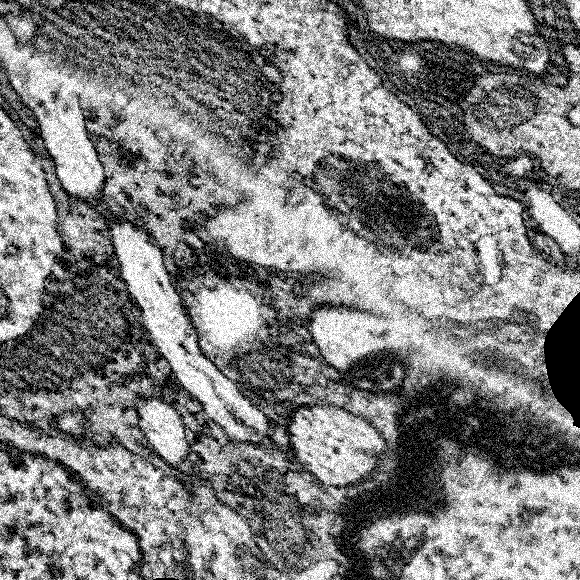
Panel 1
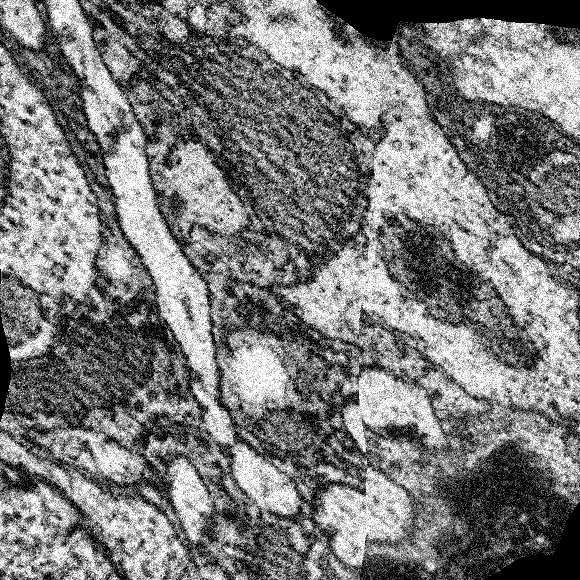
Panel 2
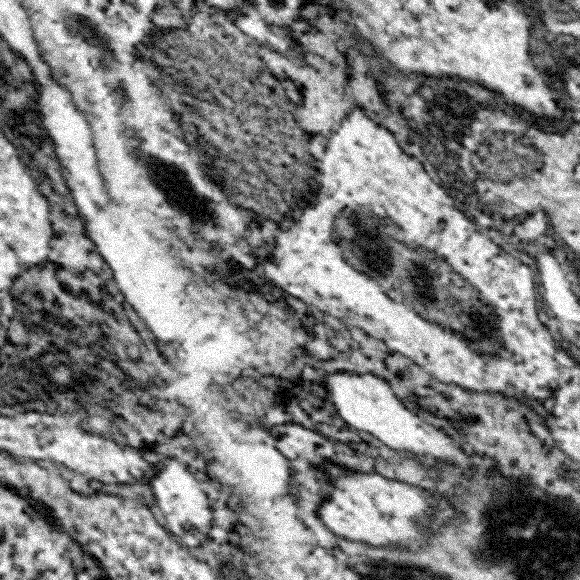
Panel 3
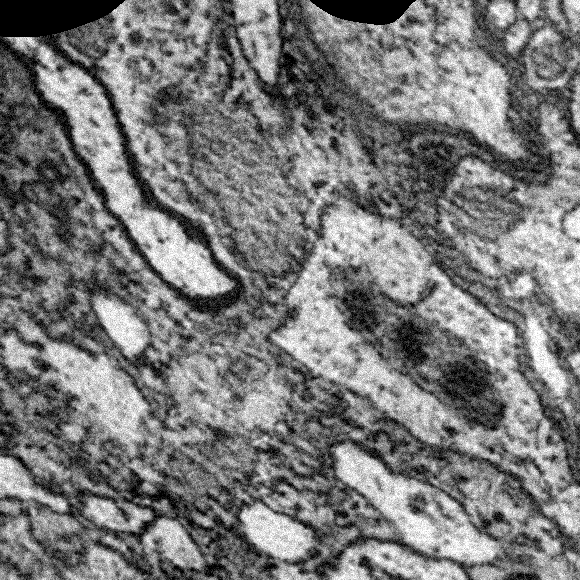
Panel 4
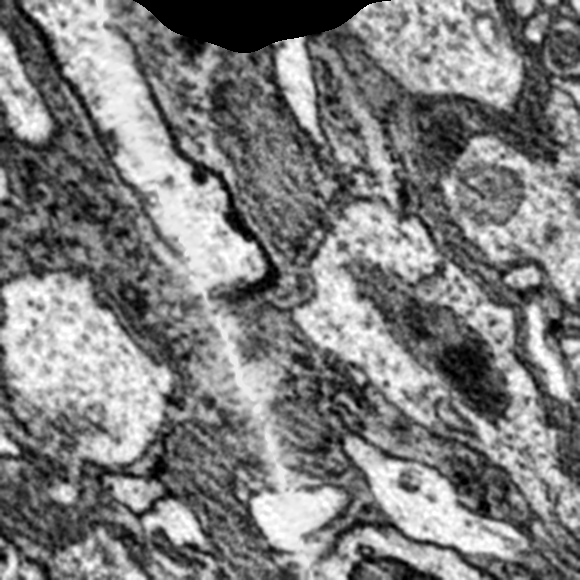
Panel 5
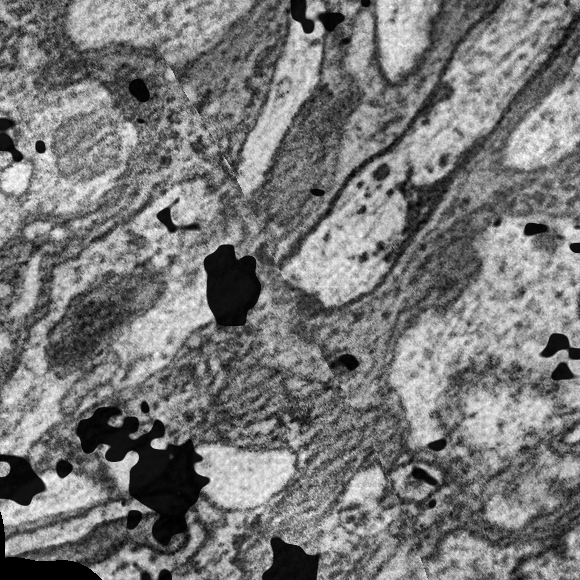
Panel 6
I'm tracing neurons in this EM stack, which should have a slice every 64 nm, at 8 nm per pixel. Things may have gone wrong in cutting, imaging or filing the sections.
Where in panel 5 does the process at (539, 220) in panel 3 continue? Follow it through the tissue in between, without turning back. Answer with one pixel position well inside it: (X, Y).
(527, 276)

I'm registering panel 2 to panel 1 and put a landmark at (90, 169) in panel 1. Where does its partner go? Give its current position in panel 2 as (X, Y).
(146, 206)

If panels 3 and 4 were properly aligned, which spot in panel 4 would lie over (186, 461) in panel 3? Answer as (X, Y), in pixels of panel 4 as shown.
(167, 506)

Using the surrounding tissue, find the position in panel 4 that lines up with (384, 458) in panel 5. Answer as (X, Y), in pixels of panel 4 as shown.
(390, 481)

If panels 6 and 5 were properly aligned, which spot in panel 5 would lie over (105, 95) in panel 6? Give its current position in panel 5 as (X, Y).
(469, 140)

